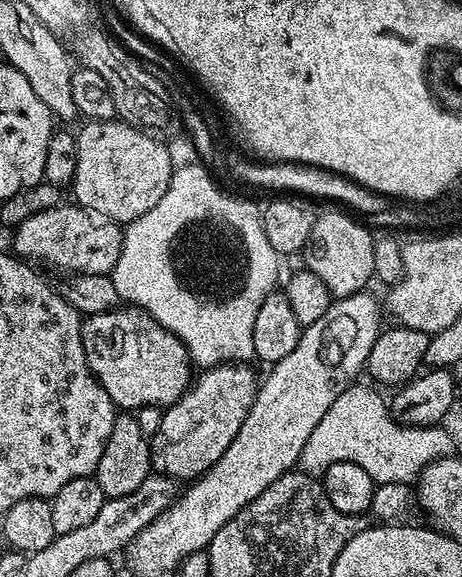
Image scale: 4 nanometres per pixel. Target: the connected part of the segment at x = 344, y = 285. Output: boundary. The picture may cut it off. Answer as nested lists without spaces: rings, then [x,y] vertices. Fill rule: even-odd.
[[[331,208],[318,215],[313,224],[313,232],[309,232],[309,240],[301,251],[302,265],[313,272],[329,288],[332,299],[348,298],[354,294],[362,294],[368,289],[367,281],[375,278],[373,264],[373,248],[375,238],[362,226],[358,217]]]

